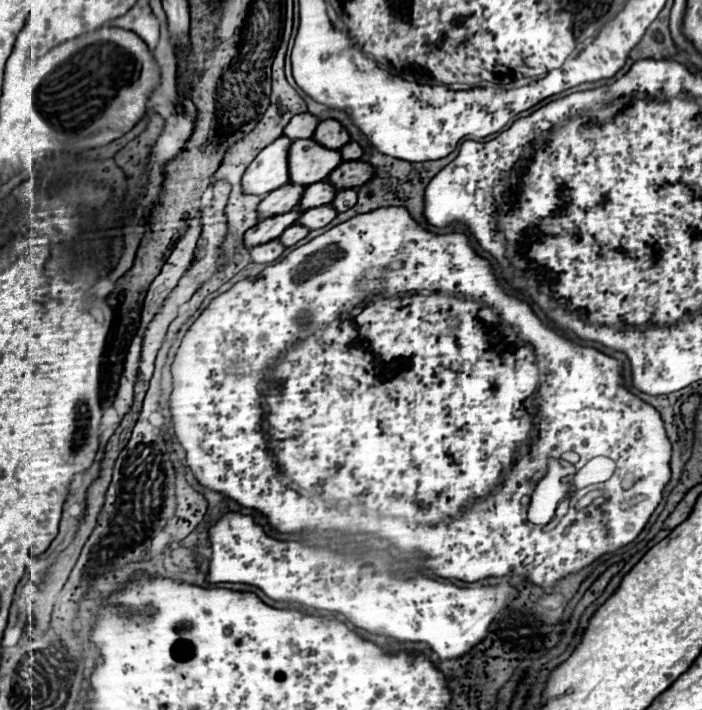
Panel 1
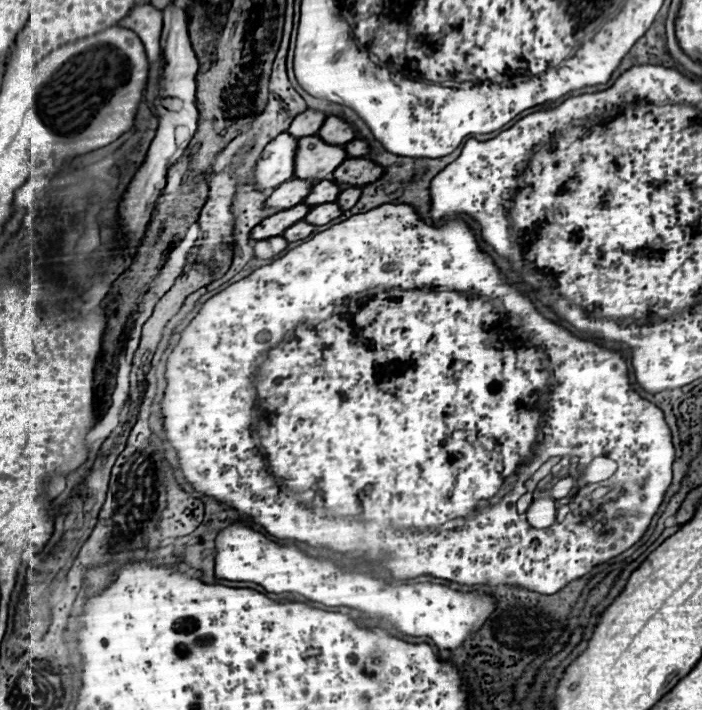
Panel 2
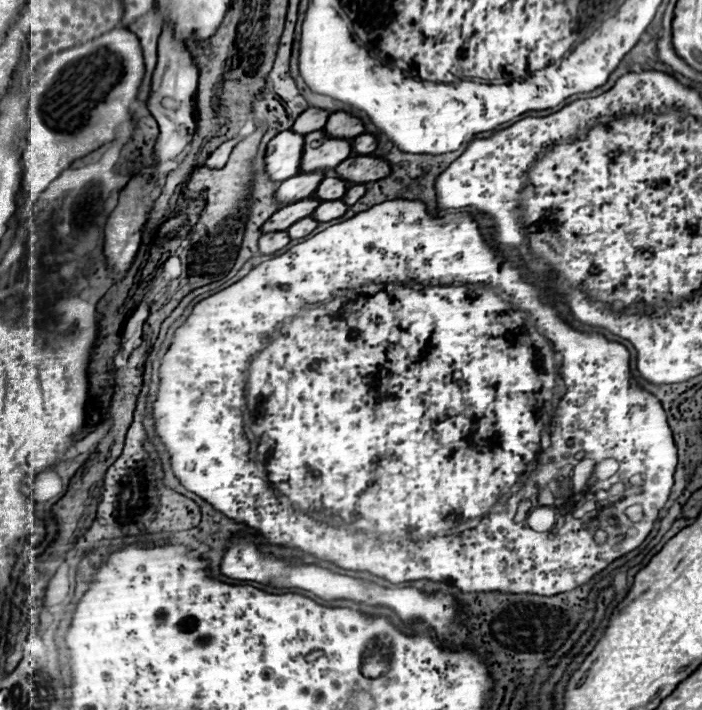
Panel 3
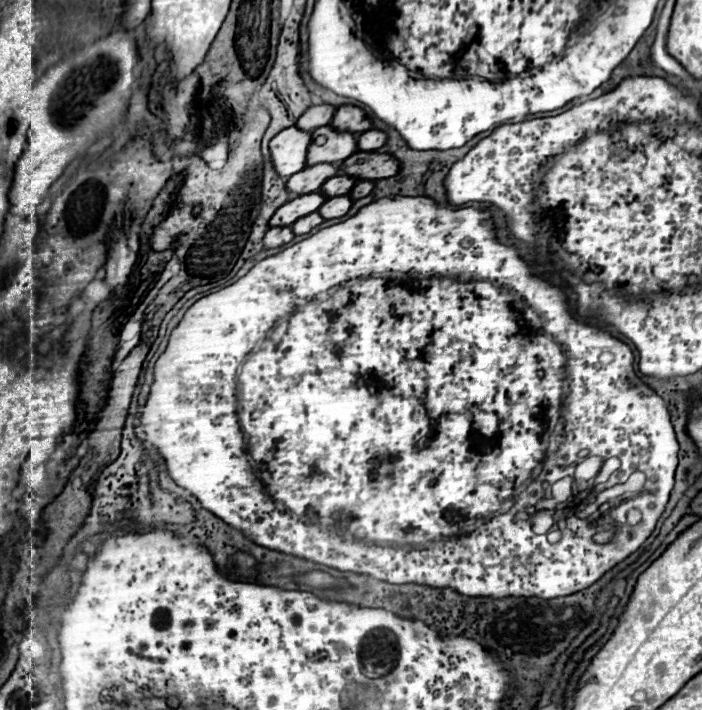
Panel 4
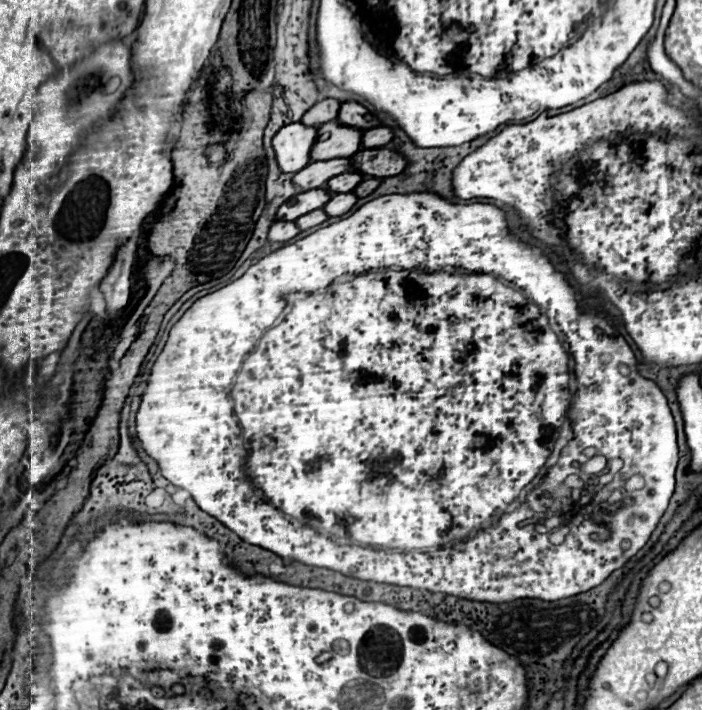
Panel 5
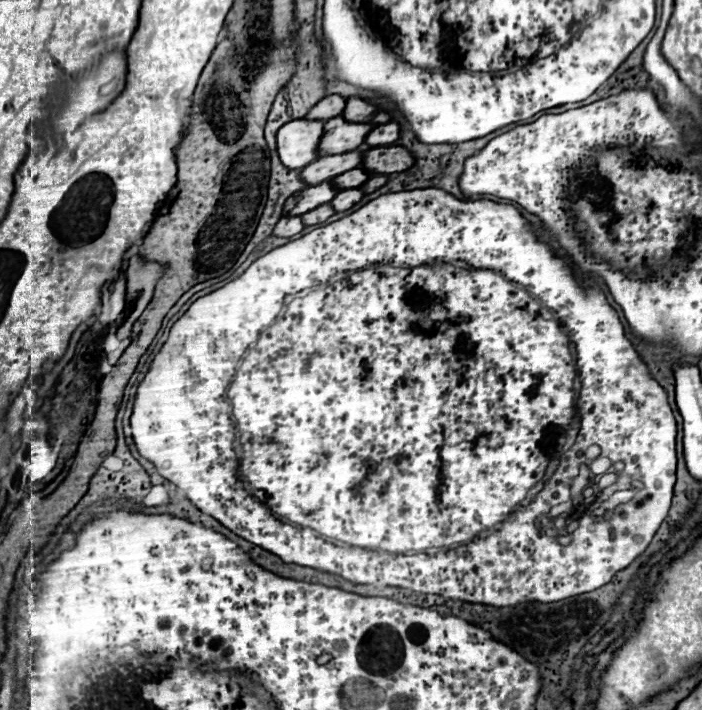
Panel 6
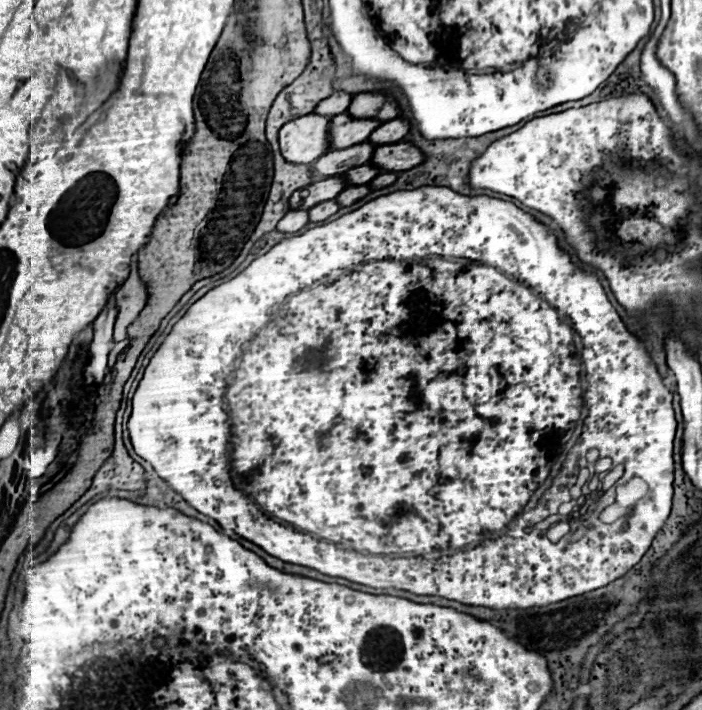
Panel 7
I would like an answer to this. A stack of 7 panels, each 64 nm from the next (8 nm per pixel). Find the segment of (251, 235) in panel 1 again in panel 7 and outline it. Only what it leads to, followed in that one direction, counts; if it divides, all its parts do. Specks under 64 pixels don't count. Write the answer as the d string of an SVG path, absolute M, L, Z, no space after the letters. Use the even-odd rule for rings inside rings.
M340 176L314 182L292 194L290 208L314 208L324 200L334 200L344 188L346 188L346 182Z

